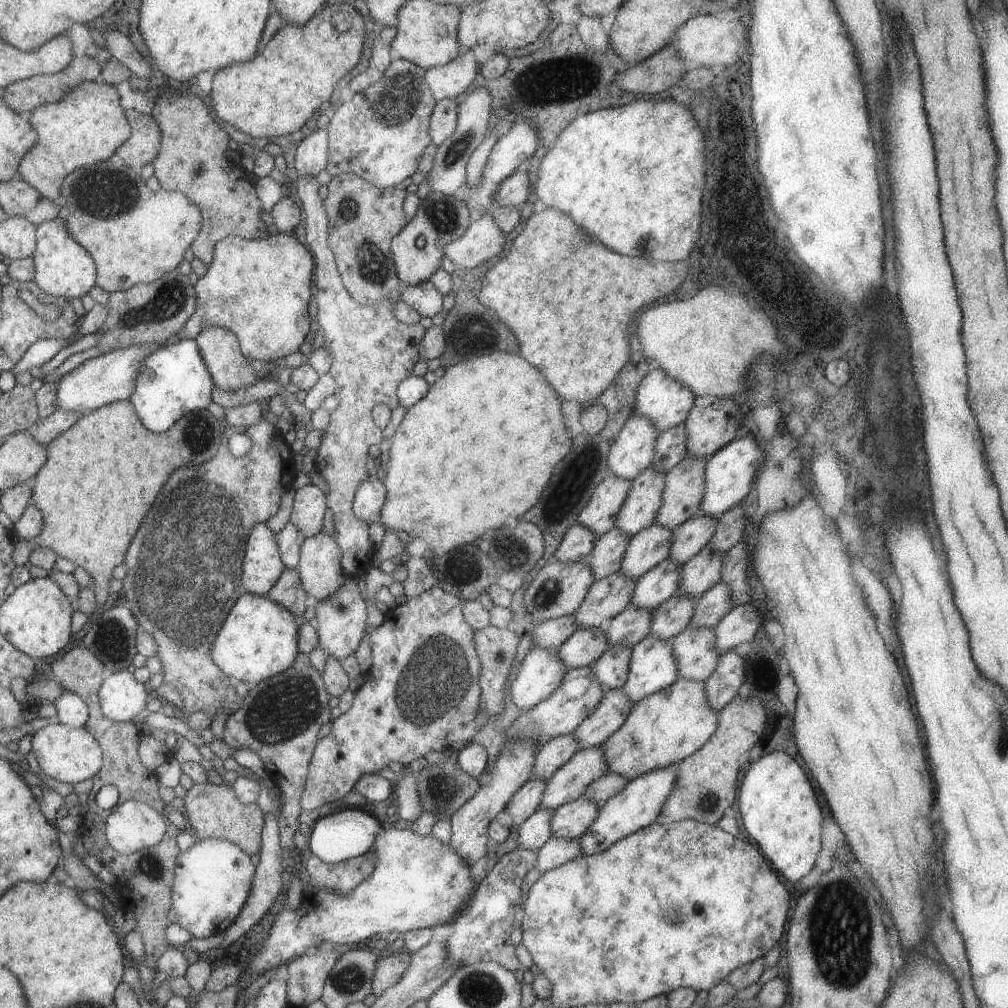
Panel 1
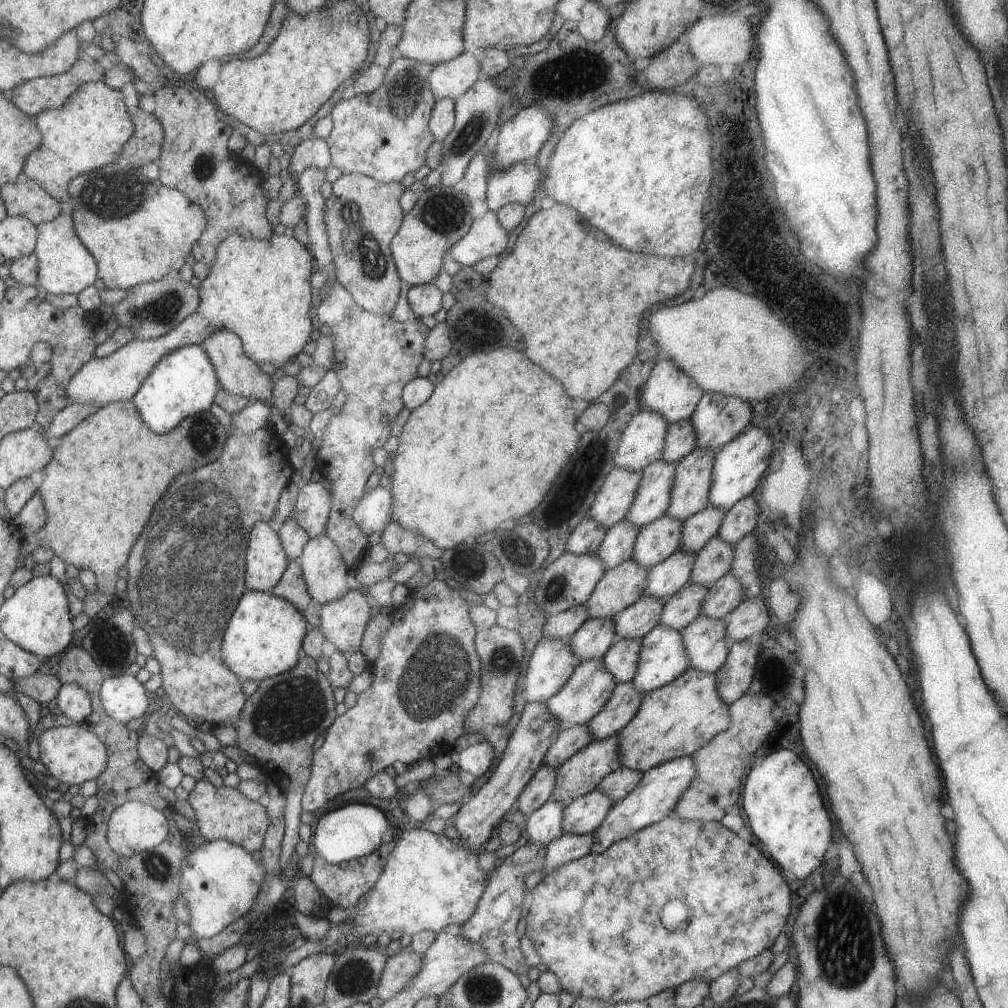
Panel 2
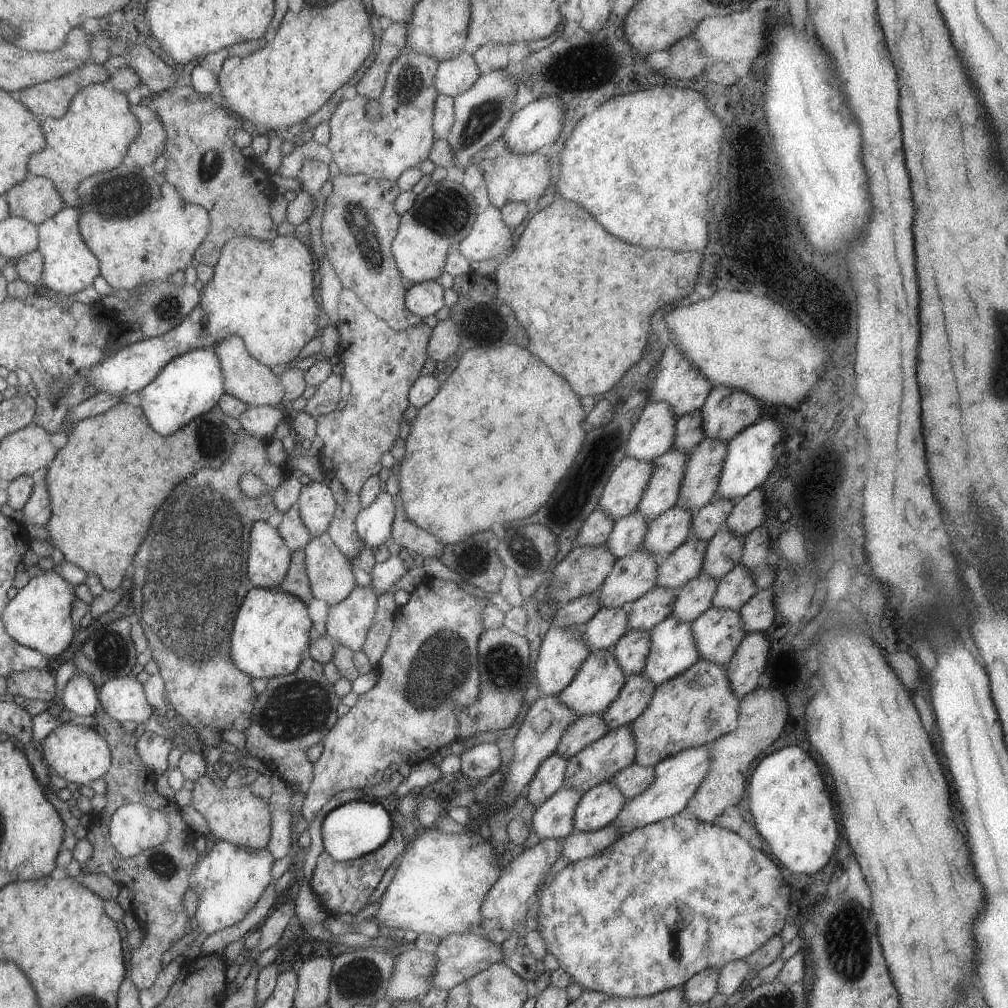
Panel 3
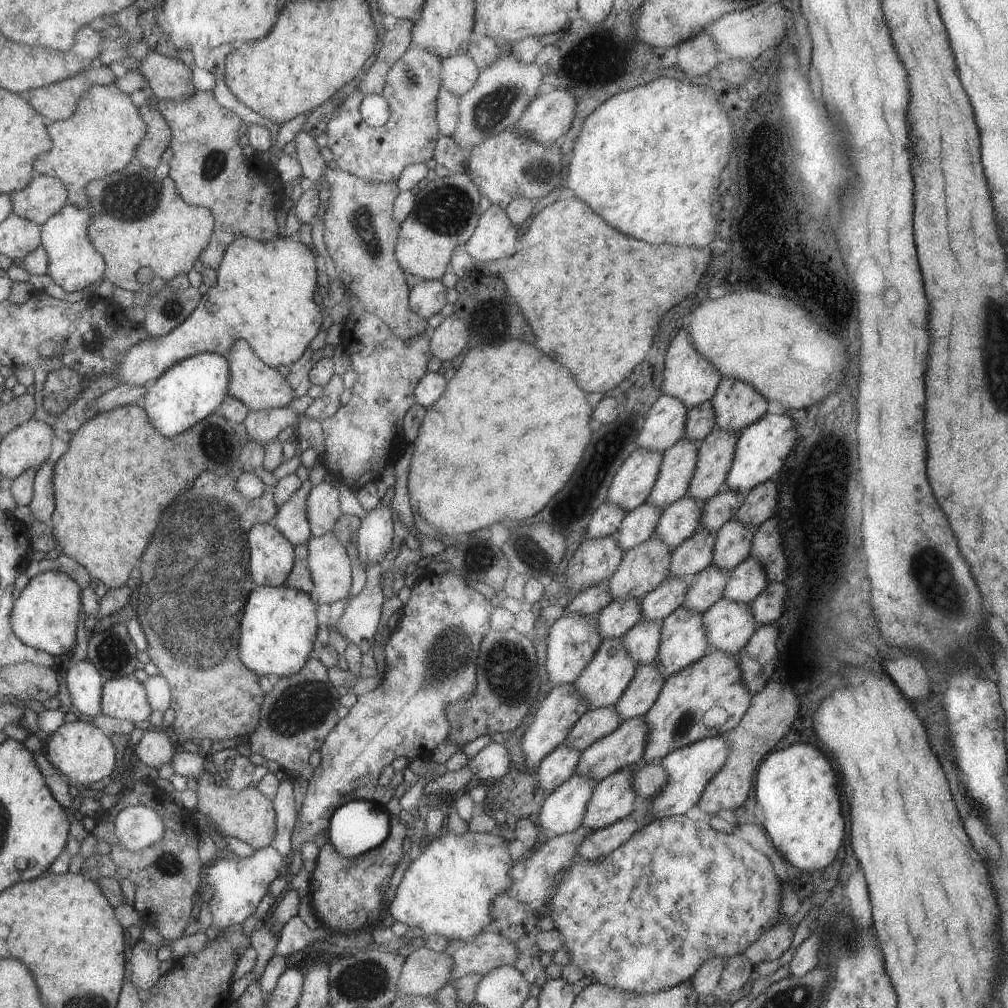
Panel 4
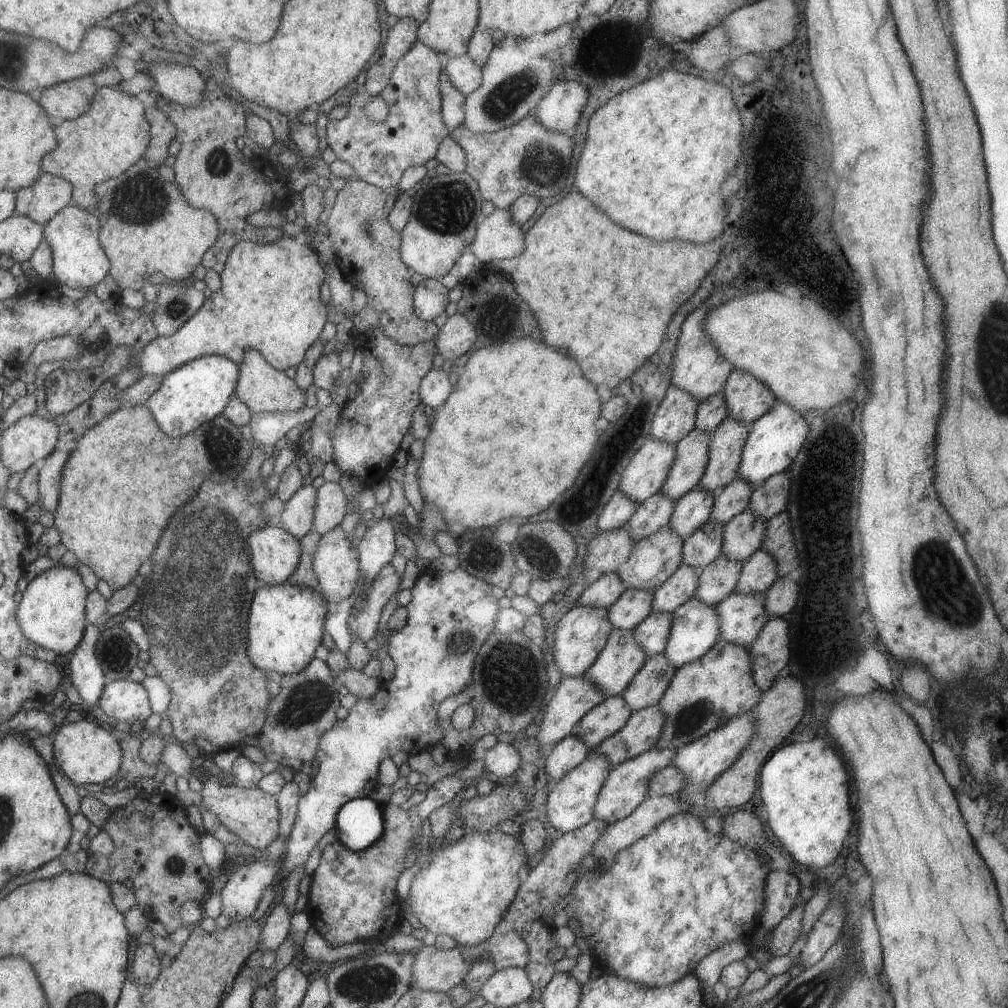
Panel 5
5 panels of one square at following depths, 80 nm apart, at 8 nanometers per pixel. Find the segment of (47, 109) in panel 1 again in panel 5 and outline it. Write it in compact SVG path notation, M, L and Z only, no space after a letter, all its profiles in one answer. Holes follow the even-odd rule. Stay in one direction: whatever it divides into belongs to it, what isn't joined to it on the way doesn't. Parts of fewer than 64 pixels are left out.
M99 87L86 110L74 119L67 119L61 125L54 127L58 145L54 151L41 157L40 172L49 173L64 178L72 186L71 202L90 213L96 212L98 200L94 186L101 181L124 173L132 164L141 160L150 139L150 126L144 115L143 104L133 95L128 95L121 88Z

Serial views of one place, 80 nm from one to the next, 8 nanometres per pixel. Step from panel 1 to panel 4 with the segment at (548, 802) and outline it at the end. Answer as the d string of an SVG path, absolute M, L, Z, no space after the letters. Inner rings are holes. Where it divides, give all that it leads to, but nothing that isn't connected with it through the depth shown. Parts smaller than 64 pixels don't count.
M643 717L621 721L621 724L613 732L610 732L599 740L593 741L580 752L581 756L579 756L575 774L577 776L587 776L593 782L598 783L606 776L609 776L609 774L613 774L613 772L632 768L642 760L645 738L647 738L647 724L645 724Z

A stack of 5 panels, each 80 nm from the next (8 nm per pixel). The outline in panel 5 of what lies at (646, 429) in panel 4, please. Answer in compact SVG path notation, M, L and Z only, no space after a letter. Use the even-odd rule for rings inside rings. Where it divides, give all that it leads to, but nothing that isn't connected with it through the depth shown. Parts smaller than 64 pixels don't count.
M669 385L666 395L654 410L650 437L675 444L696 427L696 412L701 401L687 391Z

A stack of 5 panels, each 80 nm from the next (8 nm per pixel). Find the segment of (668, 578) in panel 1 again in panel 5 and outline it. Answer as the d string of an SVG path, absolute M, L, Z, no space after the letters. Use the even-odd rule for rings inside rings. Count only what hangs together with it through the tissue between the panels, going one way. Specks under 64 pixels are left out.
M713 519L705 521L682 542L682 563L701 570L722 553L723 525Z

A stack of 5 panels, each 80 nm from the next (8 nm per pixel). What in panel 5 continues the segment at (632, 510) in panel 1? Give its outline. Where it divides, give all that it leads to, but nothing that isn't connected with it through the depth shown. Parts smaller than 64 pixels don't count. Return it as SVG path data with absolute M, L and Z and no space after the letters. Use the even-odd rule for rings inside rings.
M695 427L675 443L676 457L659 493L677 500L698 486L708 461L711 433Z

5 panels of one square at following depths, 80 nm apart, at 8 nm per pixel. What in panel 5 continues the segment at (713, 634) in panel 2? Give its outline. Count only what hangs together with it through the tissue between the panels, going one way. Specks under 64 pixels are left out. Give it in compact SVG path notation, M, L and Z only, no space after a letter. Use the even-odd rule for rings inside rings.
M732 591L715 606L720 637L749 648L767 622L761 593Z

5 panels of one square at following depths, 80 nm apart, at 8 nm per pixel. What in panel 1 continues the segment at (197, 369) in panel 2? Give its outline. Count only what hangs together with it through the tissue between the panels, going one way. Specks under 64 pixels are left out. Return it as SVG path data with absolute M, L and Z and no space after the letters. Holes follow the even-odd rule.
M181 338L177 343L166 343L144 359L128 400L147 430L163 432L185 413L206 409L212 402L214 388L193 338Z

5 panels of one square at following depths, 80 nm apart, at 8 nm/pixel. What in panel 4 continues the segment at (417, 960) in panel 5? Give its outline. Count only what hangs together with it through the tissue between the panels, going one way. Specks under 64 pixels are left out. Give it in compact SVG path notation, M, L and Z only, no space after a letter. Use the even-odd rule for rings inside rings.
M425 946L408 949L404 953L405 962L397 983L399 995L431 996L451 983L454 962L447 953L436 953Z

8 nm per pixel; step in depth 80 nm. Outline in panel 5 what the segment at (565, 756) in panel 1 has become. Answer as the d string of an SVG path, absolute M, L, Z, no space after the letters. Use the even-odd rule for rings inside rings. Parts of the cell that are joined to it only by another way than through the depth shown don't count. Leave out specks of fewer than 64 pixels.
M621 694L605 697L580 718L575 735L585 743L588 750L593 749L604 738L621 730L631 713Z

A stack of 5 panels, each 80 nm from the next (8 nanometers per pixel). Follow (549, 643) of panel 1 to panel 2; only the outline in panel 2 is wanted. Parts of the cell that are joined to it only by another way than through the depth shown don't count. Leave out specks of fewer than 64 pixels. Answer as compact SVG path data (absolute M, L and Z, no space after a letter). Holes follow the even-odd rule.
M585 603L573 606L565 612L546 616L547 622L540 628L543 638L567 641L588 620Z

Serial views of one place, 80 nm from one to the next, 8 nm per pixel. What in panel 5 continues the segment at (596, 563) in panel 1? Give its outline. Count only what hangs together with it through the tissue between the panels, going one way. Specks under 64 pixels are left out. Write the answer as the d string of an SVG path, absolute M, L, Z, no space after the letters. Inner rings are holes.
M663 493L652 494L642 501L626 524L634 542L667 525L675 503Z

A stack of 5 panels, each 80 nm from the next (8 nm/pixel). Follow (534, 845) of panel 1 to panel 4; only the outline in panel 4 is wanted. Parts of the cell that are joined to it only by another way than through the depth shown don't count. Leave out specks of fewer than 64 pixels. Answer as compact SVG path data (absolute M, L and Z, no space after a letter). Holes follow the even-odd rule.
M573 773L543 799L537 814L537 828L549 837L575 830L583 820L583 812L595 783L587 776Z

